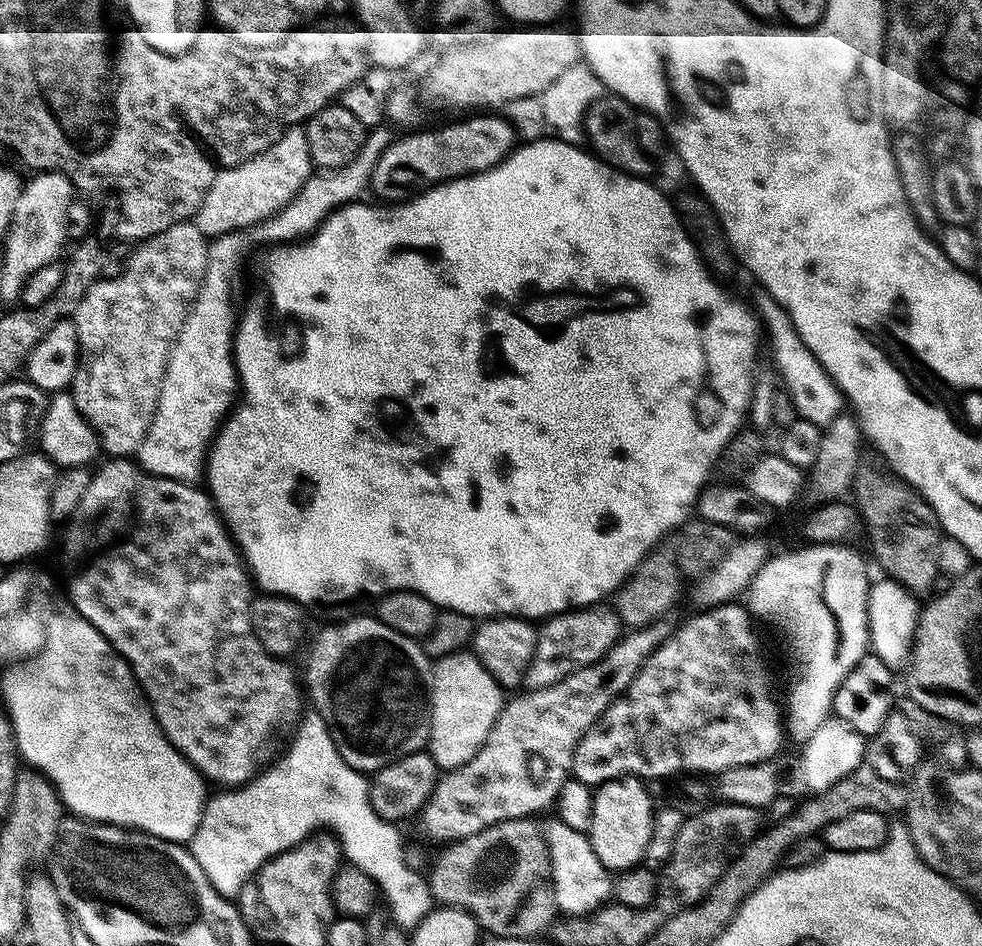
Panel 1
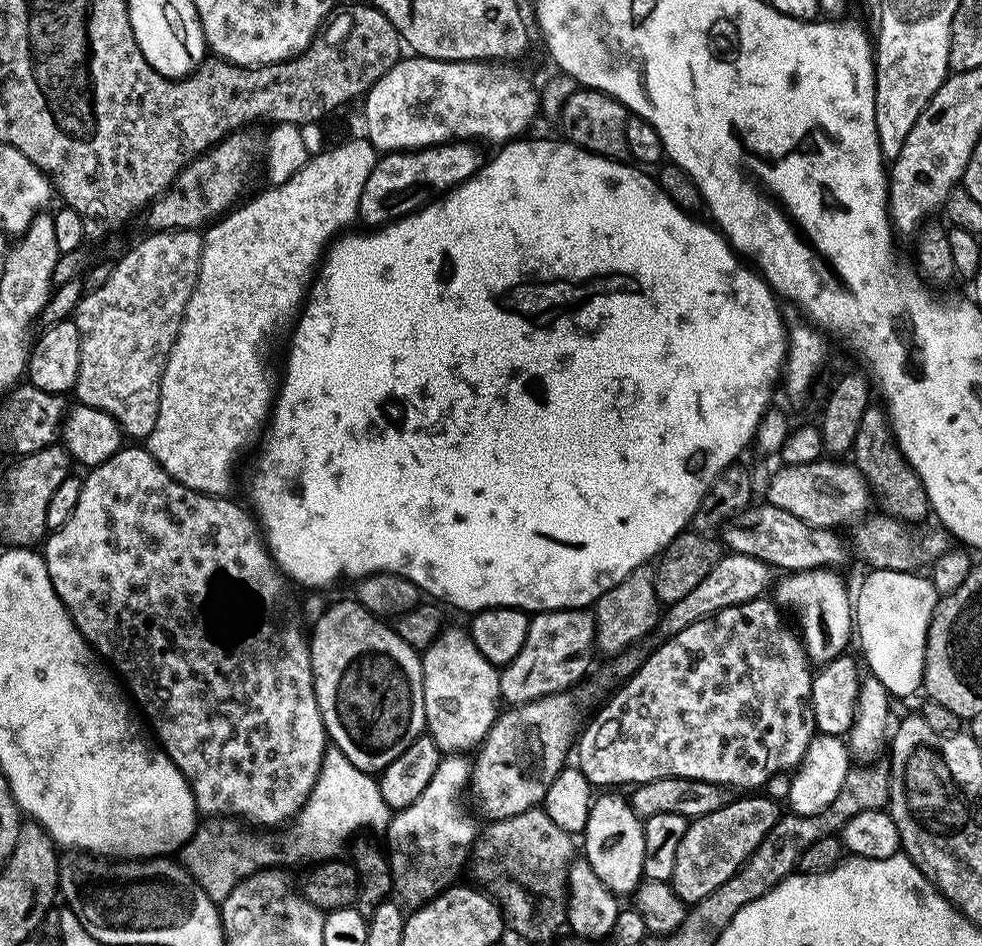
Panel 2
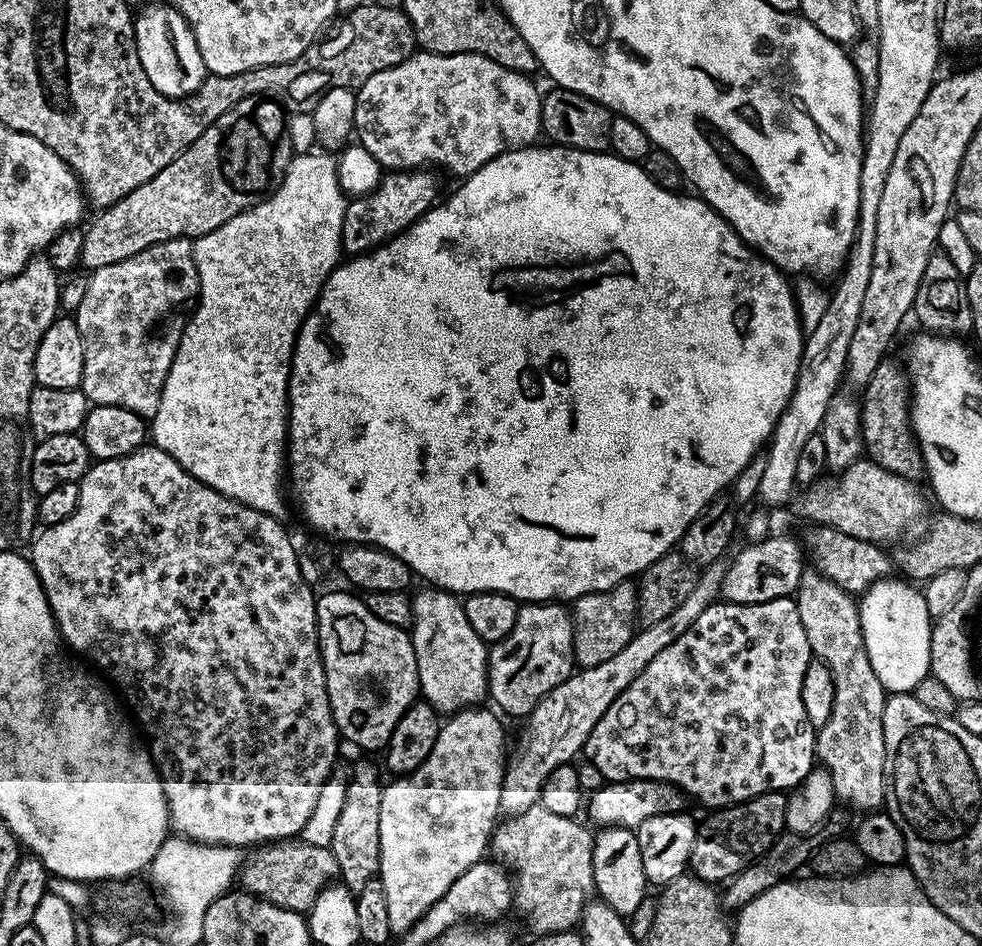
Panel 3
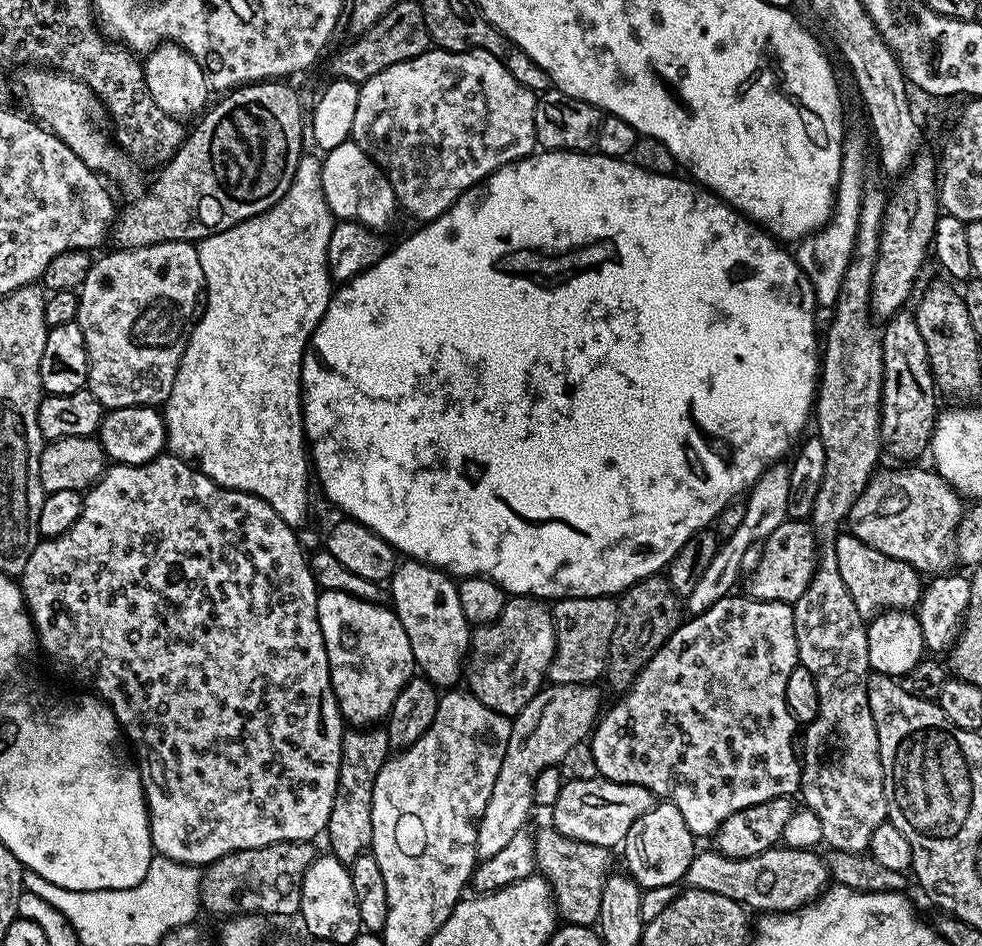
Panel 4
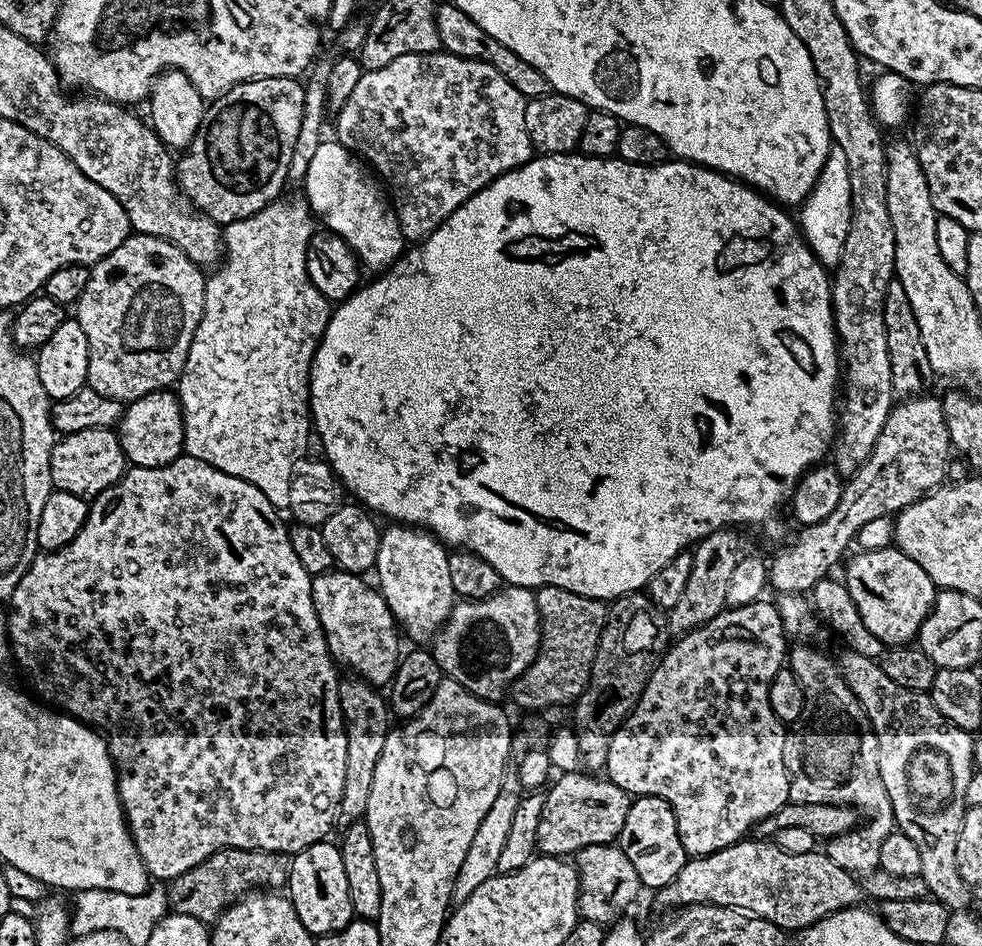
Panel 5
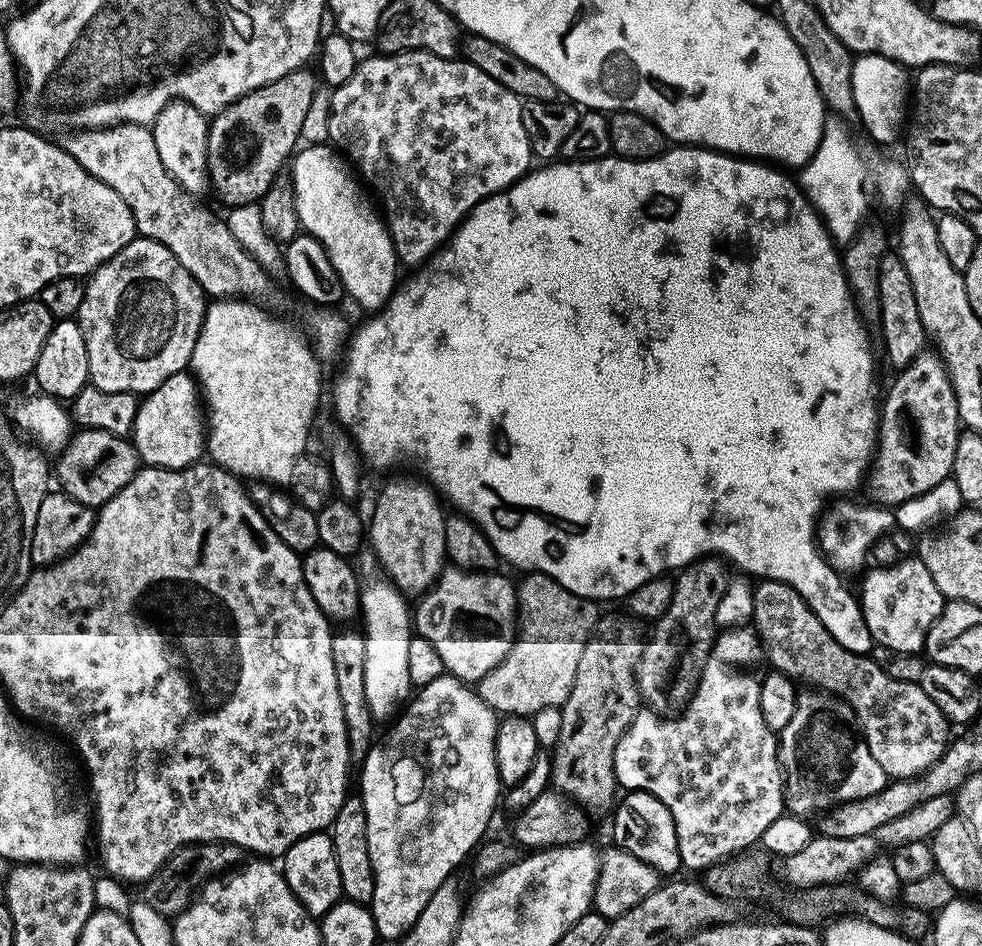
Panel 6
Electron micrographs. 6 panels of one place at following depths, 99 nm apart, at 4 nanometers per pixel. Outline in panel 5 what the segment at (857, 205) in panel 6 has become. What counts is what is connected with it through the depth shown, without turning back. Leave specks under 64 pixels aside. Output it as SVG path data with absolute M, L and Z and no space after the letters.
M833 146L828 149L828 157L816 185L798 208L798 227L804 233L804 241L810 246L822 267L835 270L838 266L842 258L842 246L850 230L851 217L850 174L846 170L846 150Z

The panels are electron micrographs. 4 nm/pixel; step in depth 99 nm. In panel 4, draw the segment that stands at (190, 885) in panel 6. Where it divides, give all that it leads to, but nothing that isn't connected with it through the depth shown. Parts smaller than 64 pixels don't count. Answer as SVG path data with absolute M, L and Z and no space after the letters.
M291 840L261 848L238 850L218 858L203 869L200 878L203 911L213 912L219 918L256 913L268 918L295 917L300 910L302 878L318 855L316 846L306 840Z

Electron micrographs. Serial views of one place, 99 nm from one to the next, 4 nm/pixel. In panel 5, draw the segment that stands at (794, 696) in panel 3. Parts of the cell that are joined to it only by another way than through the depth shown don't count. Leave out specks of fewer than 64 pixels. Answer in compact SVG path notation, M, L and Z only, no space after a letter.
M761 598L752 604L725 607L724 611L719 612L709 624L683 633L677 639L680 641L677 644L675 641L661 655L656 667L652 670L652 676L646 682L644 693L638 698L632 713L624 719L624 725L613 734L608 747L604 763L607 779L613 780L617 786L626 790L628 795L633 798L657 796L665 800L674 810L678 822L678 834L682 838L682 846L689 857L714 854L714 850L722 850L726 846L736 844L739 840L745 839L762 818L770 818L770 814L774 814L774 810L789 803L788 771L784 761L786 728L770 706L770 686L774 682L774 674L778 674L778 670L785 667L786 657L790 652L790 640L784 631L784 623L775 603L767 604L766 600Z

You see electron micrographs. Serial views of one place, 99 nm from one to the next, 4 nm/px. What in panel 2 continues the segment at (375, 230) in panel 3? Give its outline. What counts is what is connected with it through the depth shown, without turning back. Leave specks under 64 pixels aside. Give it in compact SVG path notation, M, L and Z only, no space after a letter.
M453 142L451 144L437 144L434 148L417 148L410 152L390 152L377 159L374 170L370 170L370 178L366 178L366 186L362 186L359 219L365 220L368 226L383 226L393 224L412 212L419 212L425 204L441 197L445 192L452 191L462 182L475 176L482 167L480 152L475 143Z

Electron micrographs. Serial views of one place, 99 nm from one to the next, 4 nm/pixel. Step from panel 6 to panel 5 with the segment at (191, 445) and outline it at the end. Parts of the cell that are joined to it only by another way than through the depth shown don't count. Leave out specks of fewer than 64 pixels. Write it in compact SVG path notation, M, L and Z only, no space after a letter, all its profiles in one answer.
M161 390L131 401L120 417L118 435L125 461L129 465L157 468L174 462L184 452L184 423L179 395L172 390Z

